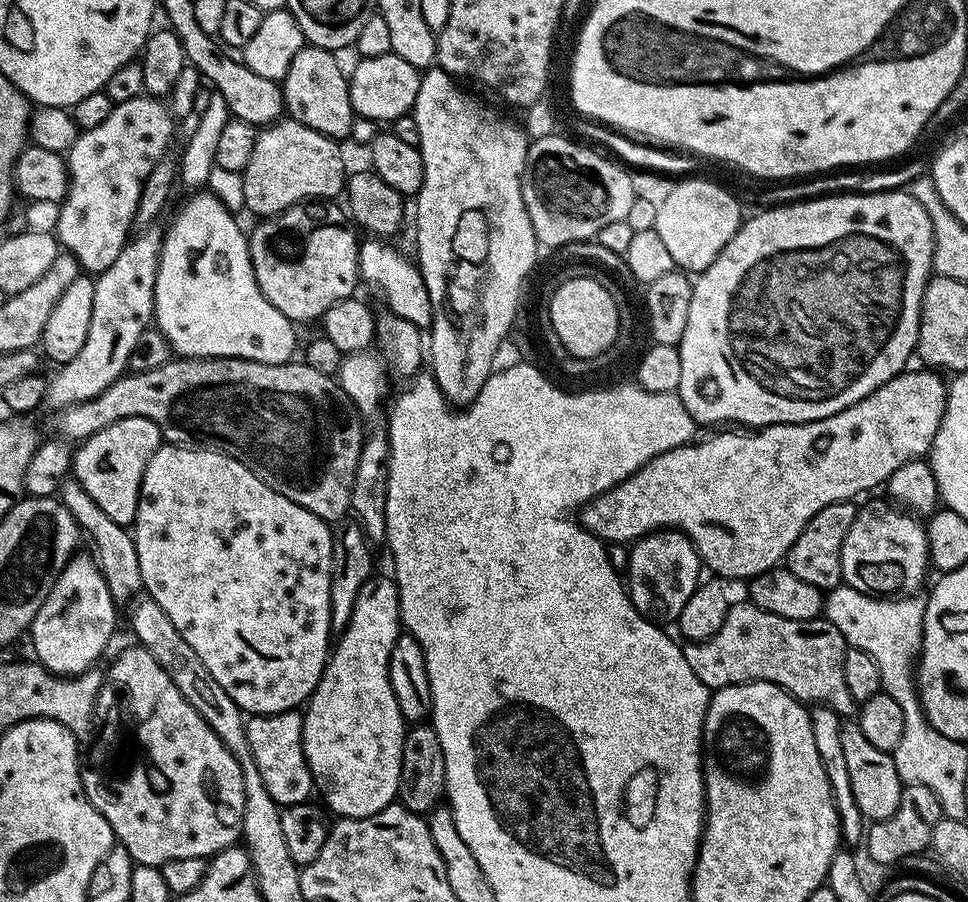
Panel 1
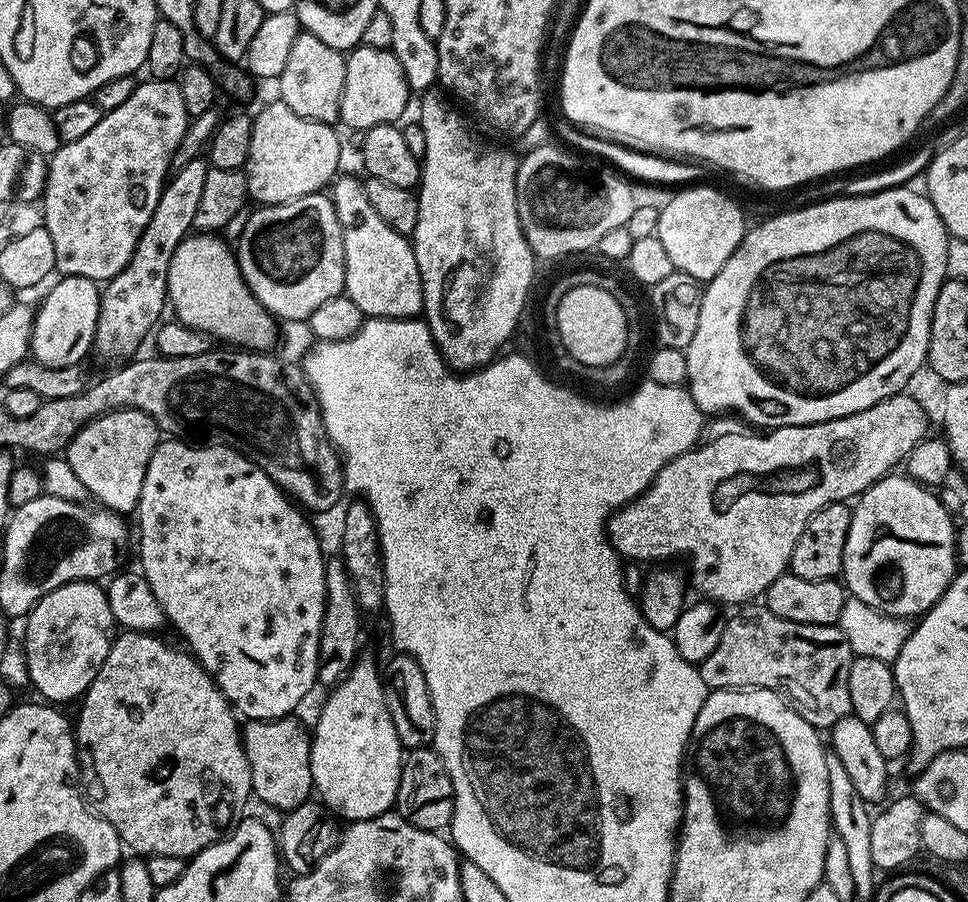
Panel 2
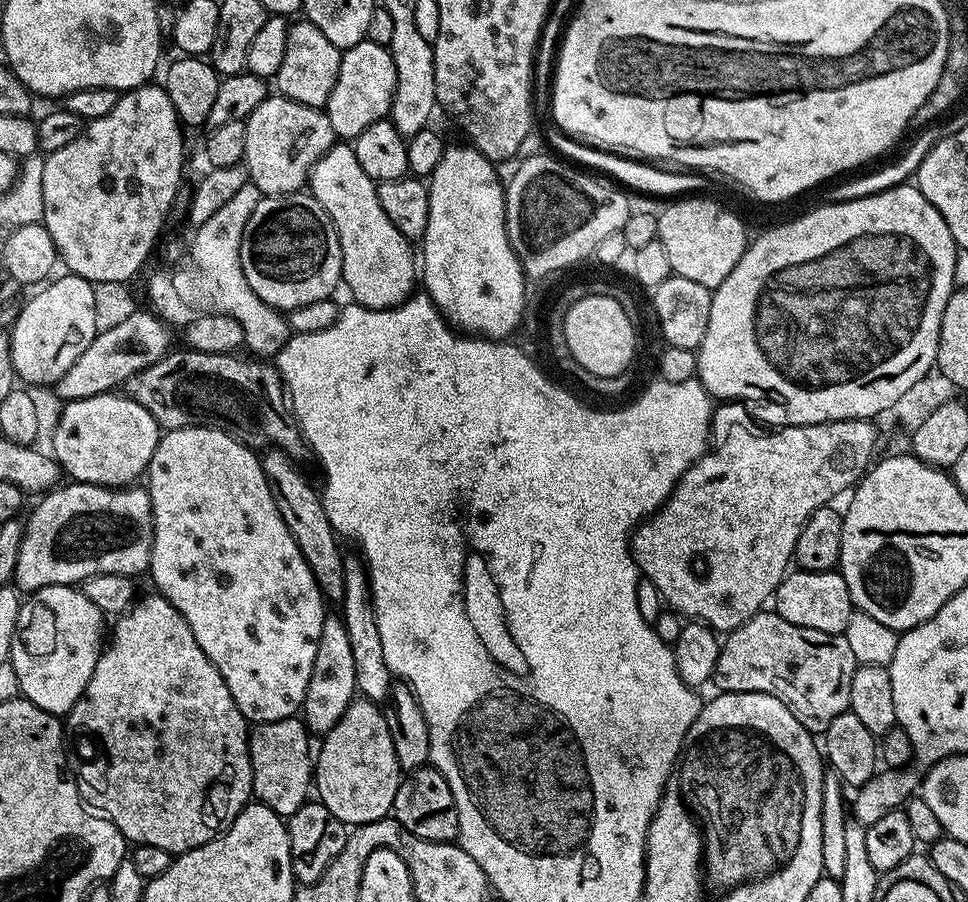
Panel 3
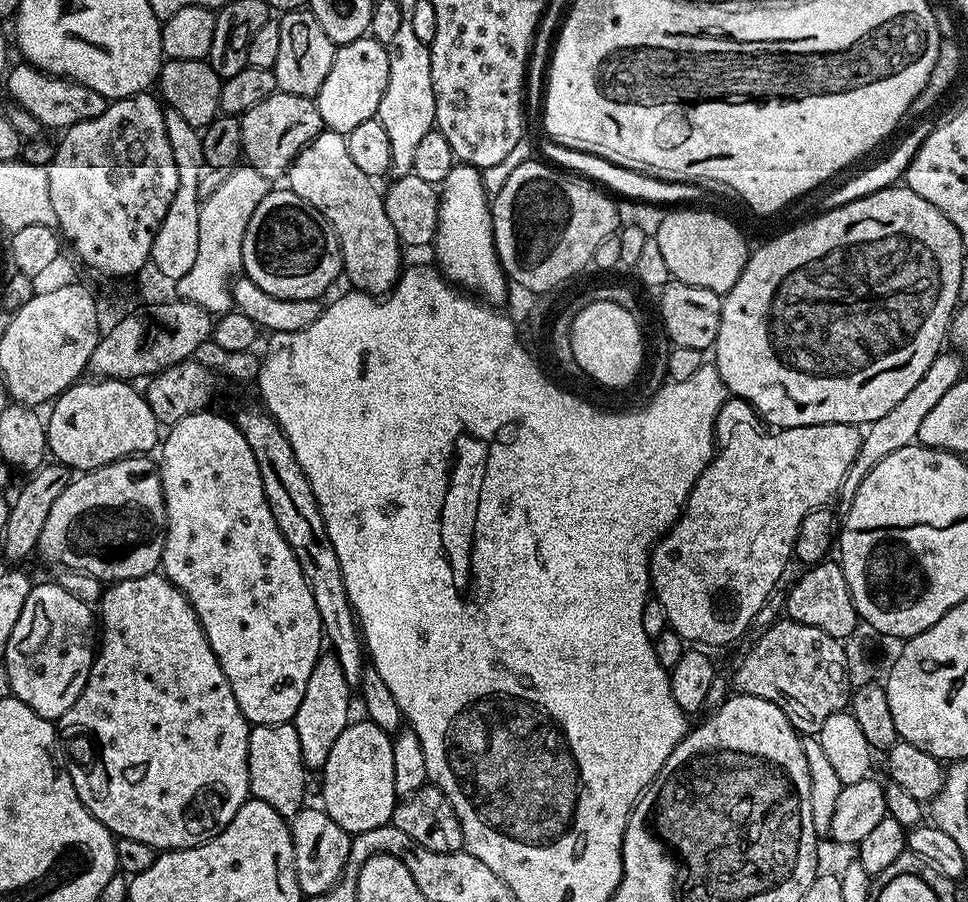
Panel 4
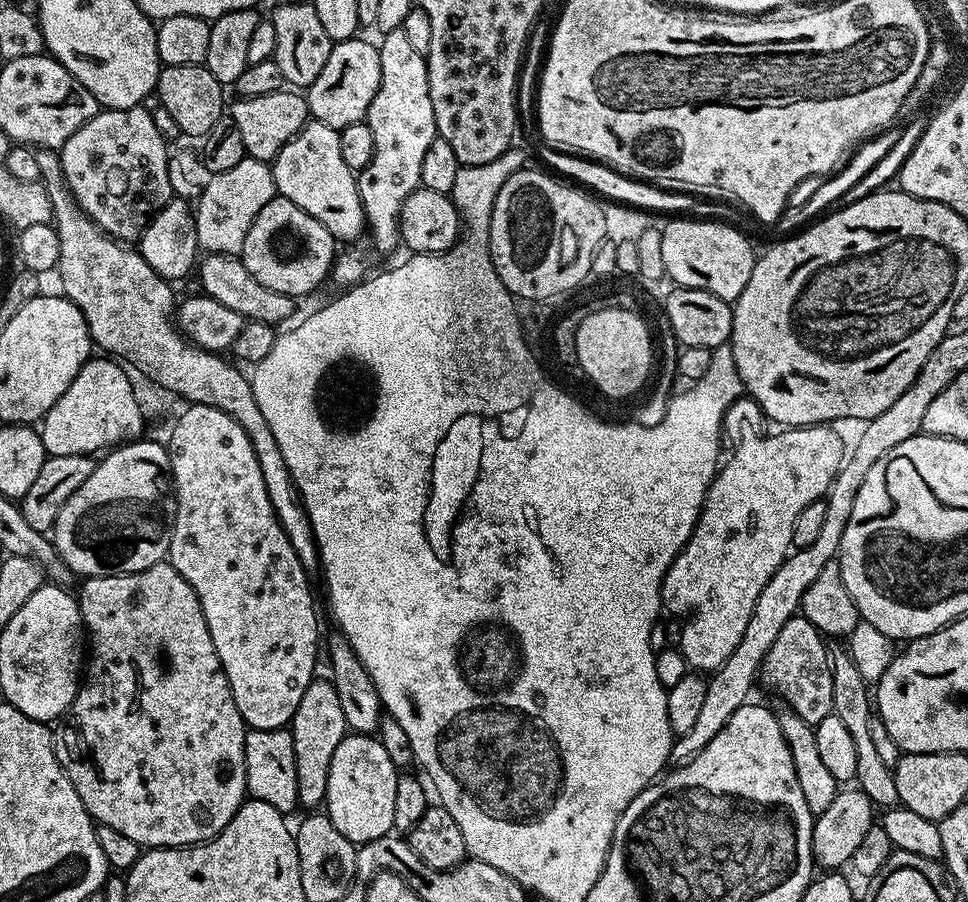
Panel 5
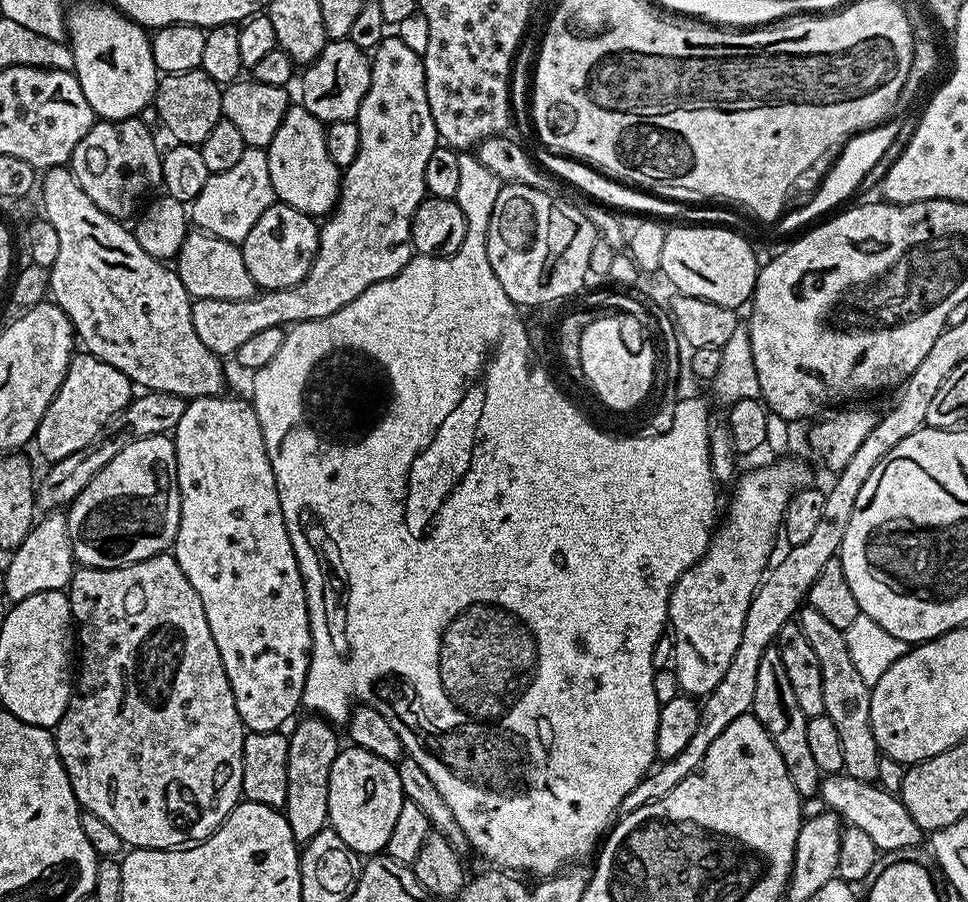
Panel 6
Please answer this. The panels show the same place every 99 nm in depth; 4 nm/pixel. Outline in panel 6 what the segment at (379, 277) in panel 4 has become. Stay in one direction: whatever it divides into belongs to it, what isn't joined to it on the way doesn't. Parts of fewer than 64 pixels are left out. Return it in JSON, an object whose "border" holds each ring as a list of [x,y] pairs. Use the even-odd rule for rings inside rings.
{"border":[[[289,103],[282,126],[278,126],[266,149],[270,186],[274,186],[277,201],[313,218],[327,217],[335,208],[342,179],[342,170],[334,158],[330,158],[330,150],[326,150],[325,127],[324,121],[314,118],[314,114],[310,114],[303,103]]]}

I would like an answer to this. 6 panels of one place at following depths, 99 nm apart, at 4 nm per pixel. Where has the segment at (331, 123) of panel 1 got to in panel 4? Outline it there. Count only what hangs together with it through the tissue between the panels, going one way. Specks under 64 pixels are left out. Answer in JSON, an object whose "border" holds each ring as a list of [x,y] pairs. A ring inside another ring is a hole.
{"border":[[[311,10],[285,12],[279,17],[282,42],[278,45],[278,62],[271,68],[276,76],[276,87],[286,94],[316,97],[330,66],[334,66],[334,54],[338,45],[318,26]]]}

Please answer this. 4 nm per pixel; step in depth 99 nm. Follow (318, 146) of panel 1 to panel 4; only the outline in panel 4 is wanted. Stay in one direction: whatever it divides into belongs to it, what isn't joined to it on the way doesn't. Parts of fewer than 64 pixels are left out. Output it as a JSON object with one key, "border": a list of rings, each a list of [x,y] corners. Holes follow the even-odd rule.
{"border":[[[279,90],[270,98],[258,102],[258,106],[250,106],[250,110],[240,117],[240,125],[244,147],[242,156],[247,167],[258,170],[258,174],[270,182],[276,182],[279,176],[281,179],[296,160],[296,155],[324,128],[313,97],[286,94]]]}

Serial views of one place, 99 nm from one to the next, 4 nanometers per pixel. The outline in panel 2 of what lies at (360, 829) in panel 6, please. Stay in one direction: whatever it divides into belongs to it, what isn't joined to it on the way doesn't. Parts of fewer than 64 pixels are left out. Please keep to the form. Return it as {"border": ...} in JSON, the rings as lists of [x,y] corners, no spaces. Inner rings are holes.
{"border":[[[317,715],[314,726],[316,729],[310,732],[310,774],[315,795],[324,807],[344,822],[374,818],[389,811],[396,803],[402,759],[392,719],[324,720]]]}

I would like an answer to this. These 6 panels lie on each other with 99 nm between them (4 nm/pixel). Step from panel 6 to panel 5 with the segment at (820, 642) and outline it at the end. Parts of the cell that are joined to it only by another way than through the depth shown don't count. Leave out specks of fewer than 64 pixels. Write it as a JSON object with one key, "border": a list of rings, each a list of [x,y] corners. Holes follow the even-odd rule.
{"border":[[[833,651],[830,659],[832,661],[832,682],[834,684],[834,696],[832,698],[832,715],[846,726],[850,732],[850,738],[854,740],[855,757],[858,758],[856,770],[855,787],[864,792],[877,809],[887,810],[900,804],[898,798],[898,786],[894,786],[892,769],[886,767],[878,759],[878,753],[874,751],[874,742],[870,739],[870,718],[874,715],[874,700],[870,695],[870,685],[858,674],[858,666],[848,657],[847,651]]]}

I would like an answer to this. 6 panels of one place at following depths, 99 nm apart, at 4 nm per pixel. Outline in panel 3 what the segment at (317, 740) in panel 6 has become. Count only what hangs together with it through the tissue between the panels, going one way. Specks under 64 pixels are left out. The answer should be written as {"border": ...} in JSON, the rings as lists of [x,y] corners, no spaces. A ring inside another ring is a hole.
{"border":[[[339,614],[325,615],[322,634],[318,634],[318,650],[314,650],[314,670],[310,670],[310,686],[306,686],[306,698],[302,705],[302,719],[305,728],[312,734],[328,732],[346,714],[346,710],[357,699],[356,679],[354,678],[354,657],[350,650],[350,634],[346,634],[344,617]]]}

